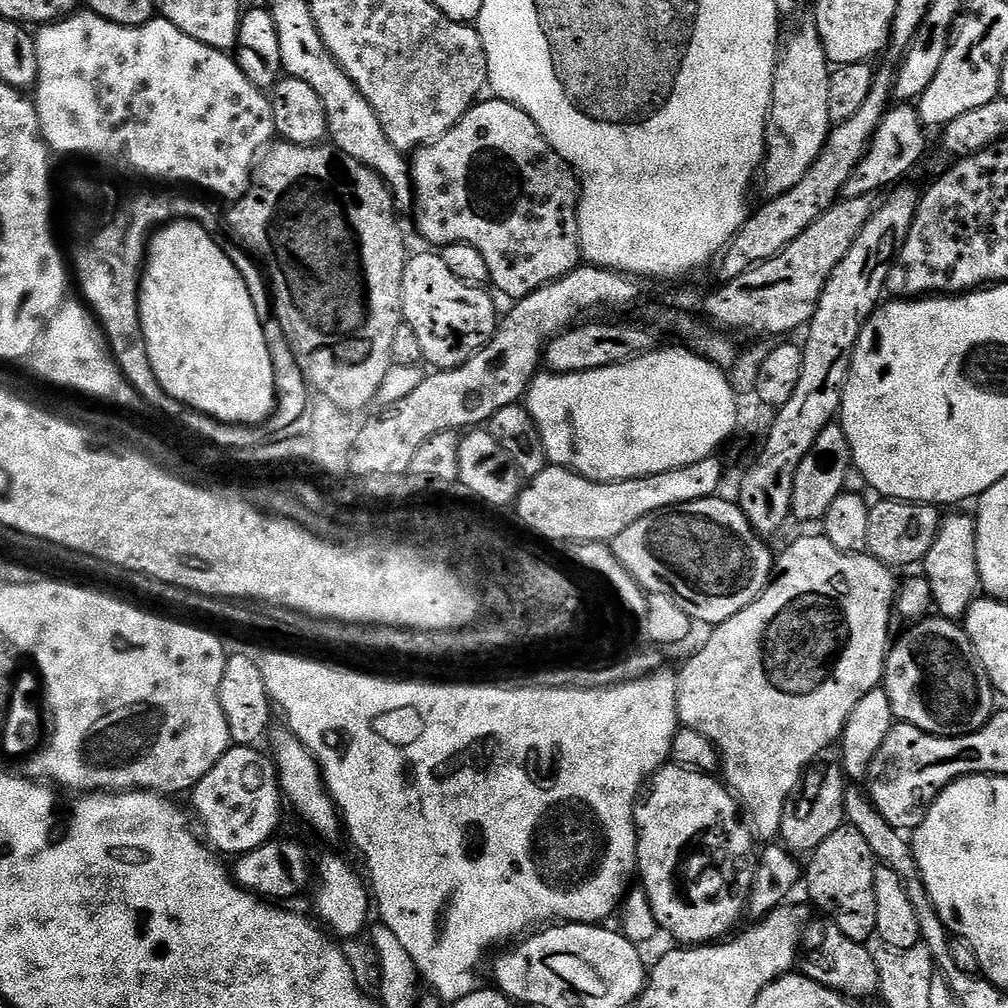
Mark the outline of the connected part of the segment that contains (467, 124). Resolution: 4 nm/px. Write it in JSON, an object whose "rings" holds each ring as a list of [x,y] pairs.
{"rings":[[[484,98],[473,104],[472,109],[445,136],[438,138],[432,144],[426,144],[423,148],[416,149],[410,160],[414,193],[414,217],[416,216],[416,228],[420,231],[421,238],[428,243],[425,245],[436,246],[432,244],[437,244],[437,246],[443,246],[454,242],[466,242],[466,246],[474,246],[474,250],[479,250],[482,253],[482,259],[486,261],[486,267],[490,269],[490,281],[493,285],[496,284],[497,289],[495,288],[495,291],[497,293],[499,293],[498,291],[505,292],[506,295],[512,296],[513,301],[517,301],[524,296],[534,294],[534,290],[538,290],[542,286],[560,280],[566,274],[573,272],[581,263],[580,181],[576,179],[575,172],[562,158],[562,154],[558,154],[558,150],[554,150],[554,146],[550,146],[550,142],[546,142],[542,130],[538,130],[538,126],[530,118],[530,114],[526,114],[521,108],[505,100],[491,99]]]}

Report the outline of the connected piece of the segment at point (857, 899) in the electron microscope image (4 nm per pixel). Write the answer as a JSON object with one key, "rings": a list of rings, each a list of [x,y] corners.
{"rings":[[[845,823],[818,850],[814,850],[812,855],[806,860],[806,884],[808,880],[808,896],[828,915],[827,919],[846,938],[854,938],[854,942],[868,944],[876,936],[876,923],[878,922],[878,898],[874,898],[874,874],[878,867],[876,856],[870,850],[866,838],[858,834],[849,823]]]}

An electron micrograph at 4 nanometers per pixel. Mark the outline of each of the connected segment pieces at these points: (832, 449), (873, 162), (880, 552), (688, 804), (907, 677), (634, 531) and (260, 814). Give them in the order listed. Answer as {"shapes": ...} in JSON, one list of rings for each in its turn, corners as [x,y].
{"shapes":[[[[833,422],[818,434],[814,446],[810,446],[810,454],[802,458],[802,466],[798,466],[798,474],[794,474],[794,494],[792,495],[791,519],[801,520],[804,524],[823,521],[827,510],[834,500],[846,491],[844,483],[848,480],[848,468],[853,467],[850,442],[846,438],[846,430],[839,422]]],[[[900,102],[889,107],[866,154],[858,166],[854,166],[850,178],[844,183],[843,199],[880,194],[880,191],[883,193],[899,185],[903,181],[900,179],[924,156],[924,132],[926,133],[926,125],[921,122],[919,111],[911,103]]],[[[887,498],[877,499],[877,504],[873,503],[869,510],[869,521],[867,523],[866,542],[867,551],[874,559],[887,564],[893,570],[901,570],[907,564],[919,565],[926,558],[930,546],[934,546],[934,538],[938,538],[942,512],[937,505],[919,504],[913,500],[889,500]]],[[[671,762],[659,768],[653,774],[643,789],[642,795],[636,802],[636,863],[638,865],[638,880],[642,889],[647,894],[654,918],[659,927],[684,946],[703,946],[719,941],[732,928],[732,923],[746,912],[748,903],[748,891],[752,889],[752,874],[754,871],[754,852],[752,856],[752,844],[754,845],[754,833],[746,823],[742,815],[742,809],[735,796],[728,791],[727,787],[715,775],[707,772],[695,772],[689,768],[680,768]]],[[[936,614],[931,618],[925,618],[917,620],[900,636],[900,641],[893,643],[888,650],[888,661],[884,667],[884,679],[882,681],[882,687],[884,693],[890,698],[890,706],[892,707],[893,717],[899,723],[902,724],[913,724],[918,726],[918,730],[922,730],[927,736],[965,736],[971,732],[977,732],[982,726],[986,726],[986,722],[992,719],[998,711],[998,693],[993,688],[990,678],[984,672],[984,667],[980,665],[980,659],[976,656],[976,651],[972,648],[972,643],[968,637],[968,633],[964,631],[963,627],[955,620],[946,620],[943,616]]],[[[719,495],[707,496],[698,502],[686,502],[677,508],[655,512],[627,530],[622,530],[610,547],[618,562],[633,576],[648,596],[662,594],[670,598],[682,614],[694,622],[700,620],[707,626],[715,626],[734,618],[738,610],[746,610],[766,591],[774,579],[774,552],[767,548],[765,537],[752,529],[739,503],[720,500]]],[[[233,746],[228,753],[217,762],[214,770],[206,774],[206,778],[199,780],[190,793],[192,799],[191,811],[194,820],[200,823],[199,831],[203,839],[217,853],[229,858],[244,856],[250,850],[258,850],[266,841],[273,839],[280,828],[280,804],[282,808],[282,793],[280,783],[276,777],[276,766],[272,762],[271,755],[260,753],[256,746]]]]}

